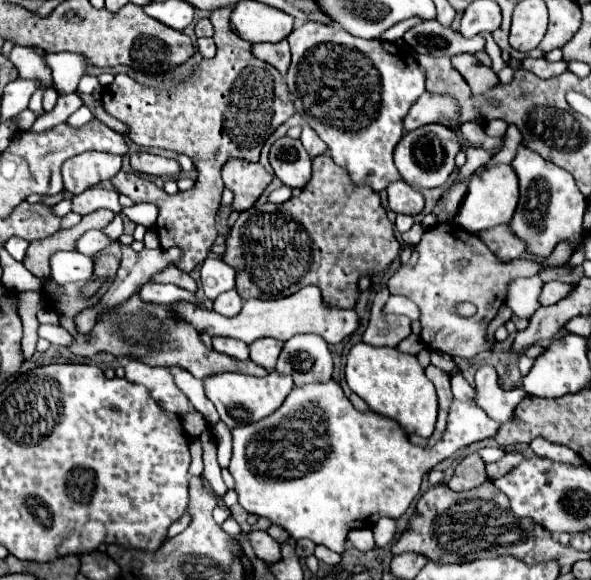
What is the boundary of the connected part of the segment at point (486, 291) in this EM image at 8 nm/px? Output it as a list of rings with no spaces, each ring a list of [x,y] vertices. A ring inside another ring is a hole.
[[[448,221],[436,223],[424,231],[424,237],[412,251],[412,257],[390,277],[388,287],[392,295],[404,295],[420,307],[420,337],[432,351],[472,359],[478,353],[492,349],[492,343],[486,341],[486,329],[506,299],[508,283],[516,277],[532,277],[538,271],[540,263],[526,259],[500,263],[478,235]],[[462,301],[470,301],[478,307],[474,317],[464,319],[456,313],[456,305]]]

